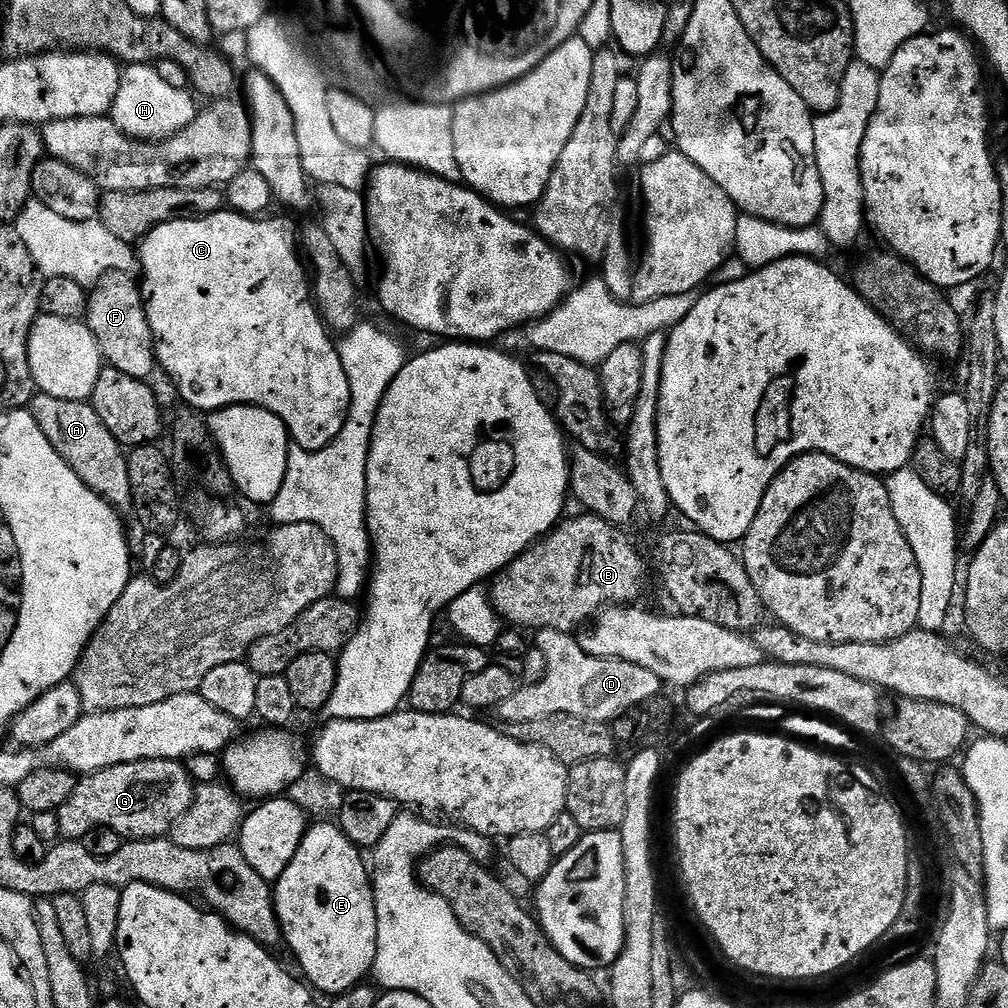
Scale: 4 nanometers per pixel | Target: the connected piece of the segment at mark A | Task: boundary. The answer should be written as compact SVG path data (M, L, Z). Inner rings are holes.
M36 394L32 397L30 411L42 434L46 434L50 446L90 491L117 510L127 509L131 505L130 474L125 449L114 438L114 434L102 426L102 420L91 403Z

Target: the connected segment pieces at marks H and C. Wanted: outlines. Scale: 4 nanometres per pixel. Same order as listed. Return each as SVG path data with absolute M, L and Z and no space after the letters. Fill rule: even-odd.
M129 64L121 71L118 94L114 98L110 113L110 119L117 131L128 138L141 142L166 140L175 132L181 132L193 120L198 111L197 105L192 105L191 98L187 96L189 94L187 91L172 87L161 73L159 76L152 68L155 67L148 64Z
M201 218L199 220L175 220L174 222L166 222L162 226L158 226L150 235L139 241L140 248L140 268L144 271L144 286L142 285L143 296L143 312L147 316L147 328L151 332L151 340L154 345L154 351L159 367L164 368L164 372L170 379L176 383L176 388L180 391L180 396L187 407L195 410L200 414L211 414L220 408L238 408L247 406L249 408L265 408L270 410L270 414L274 414L278 418L282 418L282 422L288 428L288 435L291 443L295 445L301 452L317 452L326 447L330 442L334 442L334 438L338 438L338 434L342 430L342 426L348 417L348 403L350 402L350 382L346 382L346 372L342 370L342 362L340 361L340 353L337 345L332 344L333 337L330 335L329 329L326 327L315 303L310 299L310 288L304 285L304 272L300 269L300 260L296 257L296 248L298 252L298 228L295 228L288 220L268 220L269 218L232 218L236 220L216 220L220 218Z

